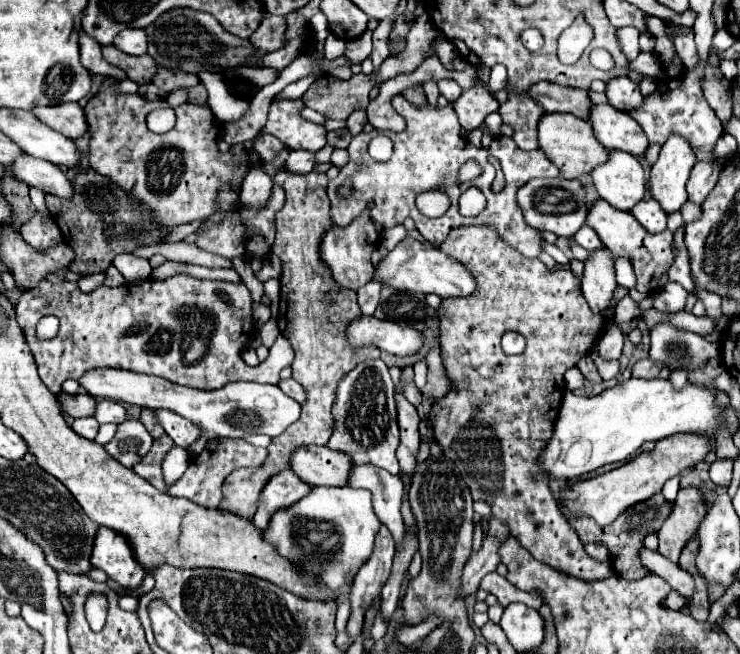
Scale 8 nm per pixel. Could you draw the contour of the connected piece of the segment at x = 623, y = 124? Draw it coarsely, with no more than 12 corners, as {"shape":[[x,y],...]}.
{"shape":[[611,104],[593,106],[589,122],[607,150],[637,158],[649,148],[639,122]]}

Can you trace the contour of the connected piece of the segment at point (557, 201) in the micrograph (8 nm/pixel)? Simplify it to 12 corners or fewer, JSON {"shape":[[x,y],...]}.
{"shape":[[535,178],[517,192],[525,222],[557,236],[585,224],[579,180]]}

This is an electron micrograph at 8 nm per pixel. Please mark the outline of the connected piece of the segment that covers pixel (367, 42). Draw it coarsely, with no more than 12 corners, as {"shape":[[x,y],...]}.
{"shape":[[371,30],[347,42],[343,56],[351,64],[369,58]]}

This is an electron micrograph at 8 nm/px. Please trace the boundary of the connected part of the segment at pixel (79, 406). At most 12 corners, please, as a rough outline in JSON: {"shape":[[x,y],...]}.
{"shape":[[61,394],[63,412],[73,418],[95,416],[91,394]]}

